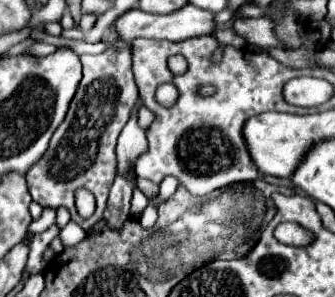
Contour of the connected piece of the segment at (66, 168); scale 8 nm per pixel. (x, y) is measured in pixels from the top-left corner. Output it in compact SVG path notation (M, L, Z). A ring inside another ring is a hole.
M113 31L103 43L109 47L107 53L81 55L83 79L69 105L65 121L53 133L43 159L39 159L39 163L35 163L31 171L27 171L27 185L33 201L41 207L69 209L71 221L81 225L85 231L89 231L89 227L95 227L95 223L103 219L107 195L117 169L117 137L129 121L135 101L139 99L139 91L135 87L131 71L129 43L119 41ZM77 187L87 187L97 199L97 209L89 219L81 219L75 209Z

